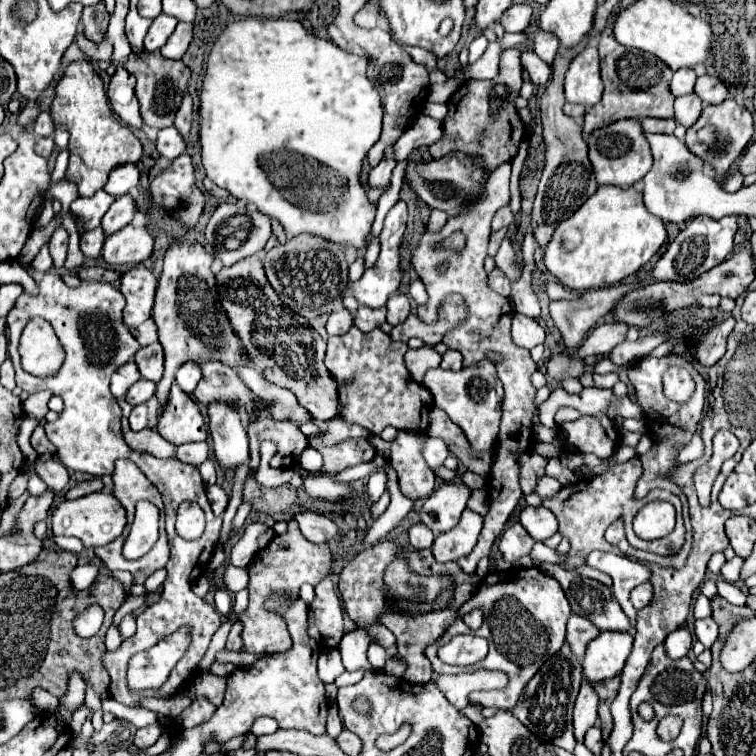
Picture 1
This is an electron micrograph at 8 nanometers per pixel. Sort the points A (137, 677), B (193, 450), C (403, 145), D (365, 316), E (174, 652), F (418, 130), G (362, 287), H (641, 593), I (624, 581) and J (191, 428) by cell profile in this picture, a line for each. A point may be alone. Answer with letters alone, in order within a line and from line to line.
A E
B
C F
D
G
H
I
J

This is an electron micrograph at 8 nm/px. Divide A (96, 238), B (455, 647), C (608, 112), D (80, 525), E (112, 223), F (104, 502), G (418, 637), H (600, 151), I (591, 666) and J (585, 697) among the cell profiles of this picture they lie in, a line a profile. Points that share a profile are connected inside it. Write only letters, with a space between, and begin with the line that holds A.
A
B
C
D F
E
G
H
I
J

